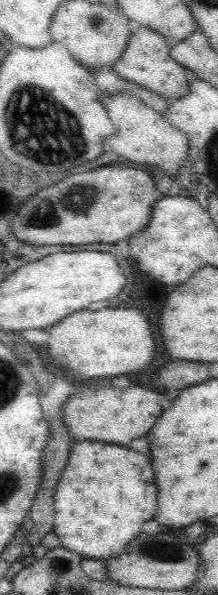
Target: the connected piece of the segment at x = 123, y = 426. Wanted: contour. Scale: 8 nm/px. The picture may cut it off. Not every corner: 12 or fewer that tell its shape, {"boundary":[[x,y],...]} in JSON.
{"boundary":[[78,385],[60,411],[74,441],[128,447],[160,415],[160,393]]}

